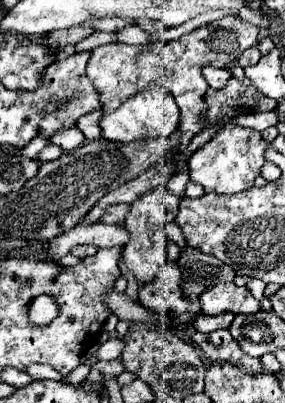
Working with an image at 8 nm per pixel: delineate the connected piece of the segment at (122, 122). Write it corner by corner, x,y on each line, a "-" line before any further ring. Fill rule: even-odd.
152,89
146,93
138,93
136,97
130,97
124,101
114,113
106,113
100,119
102,137
118,143
132,143
142,139
166,139
178,129
180,111
176,107
176,101
172,95
168,95
164,89

